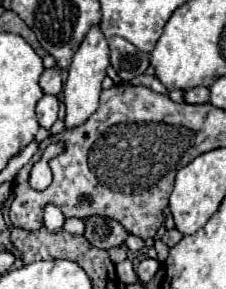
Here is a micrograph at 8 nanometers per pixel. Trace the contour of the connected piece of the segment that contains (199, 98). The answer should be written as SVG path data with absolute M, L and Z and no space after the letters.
M191 88L183 92L183 100L189 104L205 104L209 100L209 90L207 88Z

